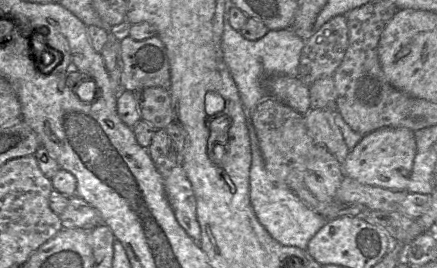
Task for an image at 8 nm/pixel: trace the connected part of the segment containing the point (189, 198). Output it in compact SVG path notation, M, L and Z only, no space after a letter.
M181 164L160 173L166 198L178 224L199 245L201 230L196 215L196 199L192 185Z

